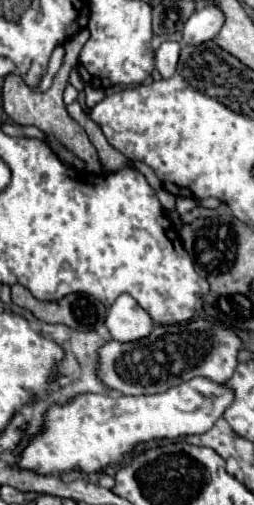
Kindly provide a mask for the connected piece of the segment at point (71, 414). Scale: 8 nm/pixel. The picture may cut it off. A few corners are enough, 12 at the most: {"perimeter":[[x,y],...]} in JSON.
{"perimeter":[[195,377],[159,395],[85,393],[45,415],[17,467],[119,463],[209,431],[233,403]]}

